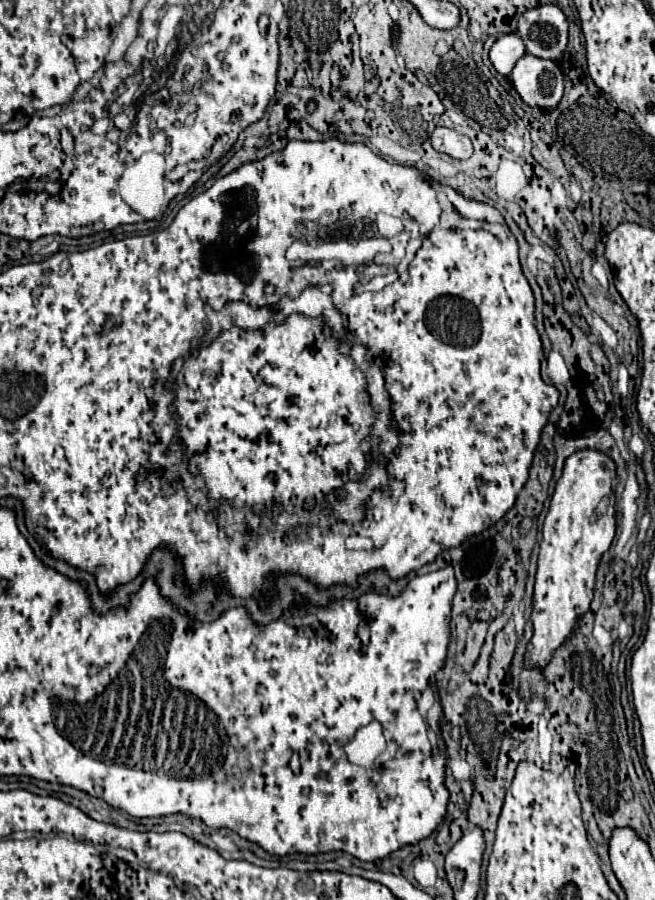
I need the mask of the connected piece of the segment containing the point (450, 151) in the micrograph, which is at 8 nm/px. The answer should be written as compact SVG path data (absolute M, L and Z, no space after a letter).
M437 127L431 135L431 143L439 153L447 153L453 159L469 159L473 155L473 145L469 137L447 127Z

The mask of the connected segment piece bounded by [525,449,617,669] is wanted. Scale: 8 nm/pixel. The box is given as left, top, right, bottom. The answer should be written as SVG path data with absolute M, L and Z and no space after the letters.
M595 449L575 451L565 459L563 475L559 477L553 493L553 503L549 505L549 513L543 523L543 543L539 549L539 567L535 575L535 593L533 593L533 637L527 643L525 653L525 669L545 669L551 663L553 653L573 635L579 619L589 611L595 591L595 575L603 553L611 547L615 537L615 461Z

